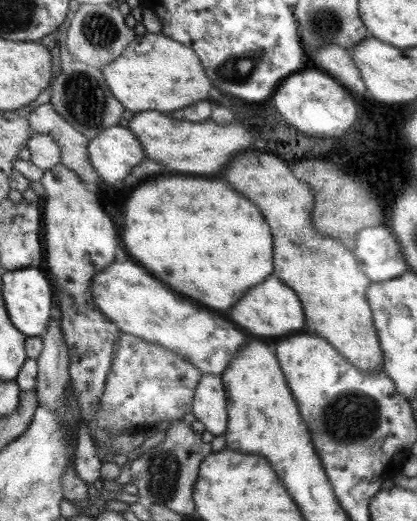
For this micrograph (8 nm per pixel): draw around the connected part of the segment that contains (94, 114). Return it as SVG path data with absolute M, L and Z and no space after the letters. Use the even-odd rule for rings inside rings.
M65 19L57 29L57 39L60 47L60 71L51 85L51 97L49 103L55 112L64 118L73 128L77 129L85 138L93 140L102 129L119 124L124 106L111 94L106 85L102 72L94 66L85 66L74 60L64 47L64 38L68 20Z

